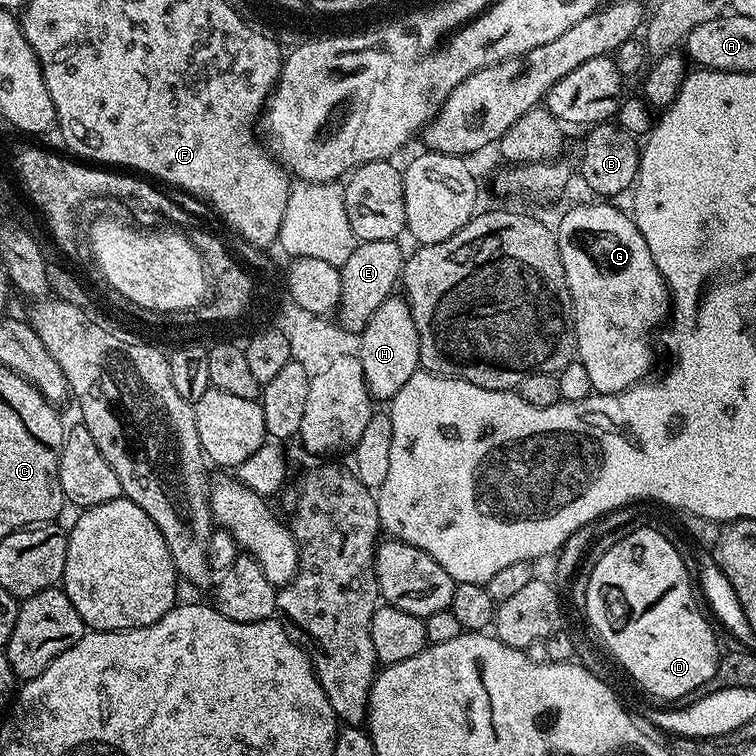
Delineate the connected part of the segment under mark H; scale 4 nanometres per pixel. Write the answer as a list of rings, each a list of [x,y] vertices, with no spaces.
[[[393,294],[374,310],[374,314],[366,322],[366,326],[358,333],[360,350],[358,357],[365,374],[365,384],[371,397],[377,401],[391,401],[392,397],[410,382],[410,378],[420,368],[420,343],[418,342],[418,326],[414,326],[414,318],[410,314],[410,306],[403,295]]]

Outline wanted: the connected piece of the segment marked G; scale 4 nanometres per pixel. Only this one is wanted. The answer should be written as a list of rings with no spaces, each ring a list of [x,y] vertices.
[[[596,202],[600,204],[580,204],[572,208],[560,220],[560,225],[555,225],[554,231],[558,250],[562,258],[562,266],[566,270],[566,282],[572,299],[572,323],[576,325],[576,356],[586,366],[586,375],[590,377],[590,386],[593,393],[611,394],[614,392],[625,392],[633,384],[639,384],[649,375],[652,368],[652,340],[654,344],[654,332],[652,328],[659,329],[670,316],[670,293],[664,285],[662,274],[658,266],[654,266],[654,258],[650,258],[650,246],[646,246],[646,238],[638,230],[638,226],[632,221],[631,215],[620,208],[615,208],[612,202]]]

